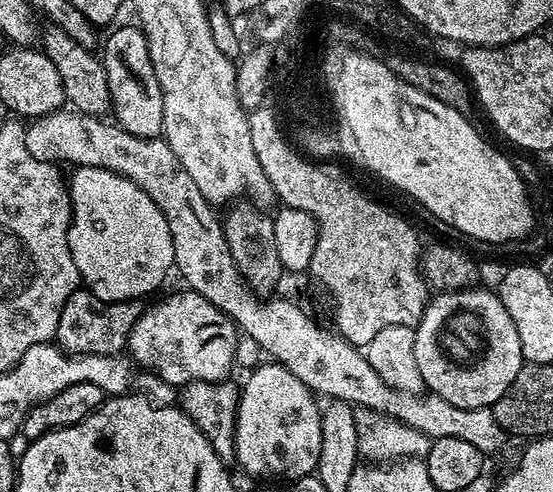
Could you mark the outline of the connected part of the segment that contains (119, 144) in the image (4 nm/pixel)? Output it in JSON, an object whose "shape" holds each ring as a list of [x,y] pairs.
{"shape":[[[73,109],[41,115],[26,127],[28,153],[32,153],[36,161],[45,163],[63,159],[69,165],[106,167],[140,185],[140,189],[156,201],[160,213],[164,213],[168,221],[174,246],[174,267],[182,274],[186,282],[183,284],[200,293],[200,297],[212,301],[212,305],[234,320],[235,327],[245,338],[247,335],[256,346],[263,347],[273,362],[286,367],[315,396],[327,395],[327,400],[349,403],[358,409],[399,419],[432,441],[440,437],[460,437],[460,441],[469,441],[486,455],[503,445],[506,434],[495,421],[491,408],[460,409],[460,405],[452,405],[439,395],[394,388],[372,369],[359,348],[347,343],[341,335],[325,331],[304,308],[297,307],[290,299],[254,294],[232,261],[219,216],[210,212],[213,211],[212,204],[202,196],[200,189],[196,189],[196,181],[188,177],[188,169],[180,165],[165,138],[141,139],[119,127],[117,122],[106,121],[97,115],[84,115]]]}

